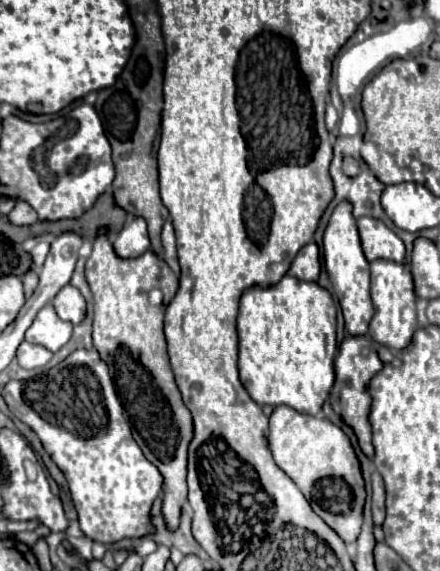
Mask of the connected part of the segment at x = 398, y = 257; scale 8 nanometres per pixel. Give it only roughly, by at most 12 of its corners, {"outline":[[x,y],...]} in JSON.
{"outline":[[358,219],[368,261],[402,263],[406,249],[384,221]]}

